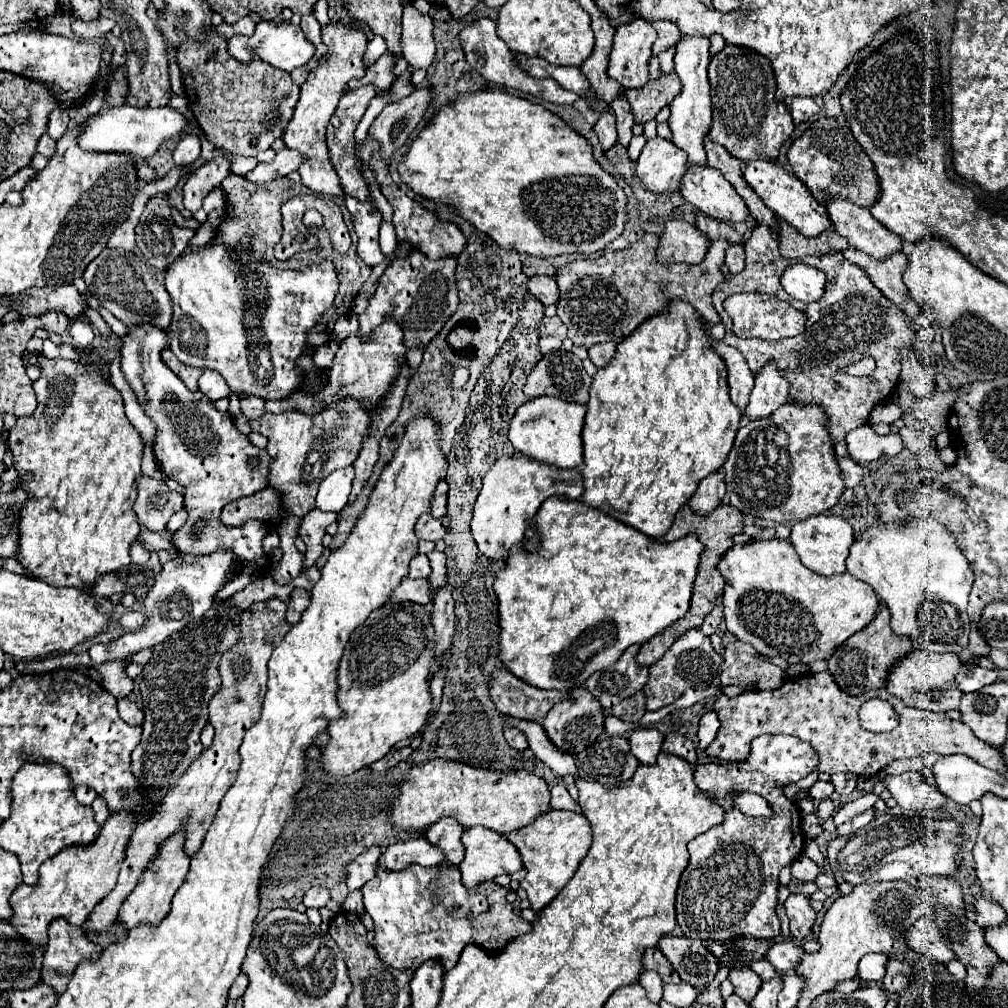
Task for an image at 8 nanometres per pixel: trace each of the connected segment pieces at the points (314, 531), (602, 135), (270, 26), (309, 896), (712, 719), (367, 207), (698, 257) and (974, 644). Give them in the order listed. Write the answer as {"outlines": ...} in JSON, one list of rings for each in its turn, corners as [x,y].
{"outlines":[[[[311,510],[311,514],[307,514],[307,518],[303,518],[301,528],[299,528],[299,538],[305,542],[307,550],[303,552],[303,570],[307,570],[309,566],[313,566],[321,554],[323,554],[323,544],[321,538],[325,536],[325,530],[329,524],[337,522],[337,514],[335,512],[321,512],[321,510]]],[[[597,104],[595,106],[595,112],[601,116],[597,126],[595,126],[595,132],[599,136],[599,142],[601,142],[601,148],[607,152],[615,142],[617,142],[617,130],[615,130],[615,116],[607,112],[607,104]]],[[[273,20],[273,22],[259,22],[255,26],[255,34],[253,36],[233,36],[229,42],[227,42],[227,50],[229,54],[239,60],[241,64],[249,64],[251,62],[251,52],[257,54],[263,62],[279,68],[279,70],[285,70],[285,72],[291,72],[299,66],[305,66],[313,54],[315,54],[315,48],[311,48],[311,42],[307,42],[307,38],[303,38],[303,32],[299,26],[293,26],[291,22],[283,22],[283,20]]],[[[315,886],[315,888],[307,890],[303,896],[303,904],[307,908],[323,908],[327,904],[327,900],[329,900],[329,890],[323,886]]],[[[711,710],[707,712],[701,720],[699,720],[699,730],[697,730],[697,738],[699,738],[699,748],[705,750],[713,738],[717,736],[717,730],[719,730],[719,720],[717,720],[717,714]]],[[[347,196],[345,206],[351,212],[353,228],[355,234],[359,236],[357,244],[357,256],[367,264],[367,266],[377,266],[379,262],[385,260],[379,248],[379,224],[381,224],[381,214],[371,206],[371,202],[355,202],[355,198]]],[[[671,220],[665,222],[665,230],[659,236],[659,246],[657,246],[657,262],[659,264],[699,264],[709,248],[711,242],[699,234],[699,230],[683,220]]],[[[971,624],[971,634],[969,634],[969,652],[971,652],[971,658],[975,658],[975,656],[987,656],[987,658],[989,658],[989,652],[991,652],[991,648],[981,640],[981,636],[979,636],[975,624]]]]}

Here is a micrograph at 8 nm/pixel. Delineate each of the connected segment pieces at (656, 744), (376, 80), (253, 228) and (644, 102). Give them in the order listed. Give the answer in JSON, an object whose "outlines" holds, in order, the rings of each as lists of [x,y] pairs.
{"outlines":[[[[641,728],[641,730],[635,730],[631,734],[629,744],[631,744],[633,756],[641,764],[655,764],[657,754],[661,752],[663,740],[665,740],[665,736],[659,730],[655,730],[655,728]]],[[[385,52],[371,68],[367,68],[363,80],[351,80],[345,90],[349,92],[363,84],[373,84],[381,92],[381,90],[387,90],[393,80],[395,80],[395,74],[391,74],[391,58],[387,58],[387,52]]],[[[229,174],[221,182],[221,186],[227,192],[227,206],[225,206],[225,220],[217,226],[217,232],[215,232],[217,236],[213,238],[213,244],[225,244],[235,252],[251,252],[255,254],[255,260],[265,260],[271,266],[301,268],[299,254],[295,254],[287,262],[277,262],[273,258],[273,248],[283,234],[283,226],[281,226],[283,202],[287,202],[297,194],[307,194],[309,190],[299,182],[291,182],[289,178],[277,178],[273,182],[251,186],[243,176],[237,176],[237,174]]],[[[661,72],[659,78],[647,82],[643,90],[631,90],[627,94],[627,102],[635,116],[637,124],[645,124],[657,116],[657,112],[673,102],[673,98],[681,92],[681,80],[675,72]]]]}

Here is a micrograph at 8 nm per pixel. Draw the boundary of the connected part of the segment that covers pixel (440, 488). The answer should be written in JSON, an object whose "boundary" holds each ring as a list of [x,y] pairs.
{"boundary":[[[441,480],[439,484],[437,484],[437,488],[435,488],[435,494],[433,494],[433,500],[431,500],[431,514],[433,514],[433,518],[443,518],[445,516],[445,506],[447,506],[447,482],[445,480]]]}

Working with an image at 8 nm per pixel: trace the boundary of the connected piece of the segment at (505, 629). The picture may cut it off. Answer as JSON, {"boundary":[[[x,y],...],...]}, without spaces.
{"boundary":[[[547,498],[539,512],[533,518],[533,528],[539,534],[539,548],[537,550],[523,550],[521,544],[515,544],[509,550],[509,558],[503,570],[495,574],[493,582],[493,592],[499,600],[499,660],[505,664],[505,668],[517,676],[519,680],[525,680],[527,684],[543,690],[573,690],[581,686],[593,672],[603,672],[611,668],[619,656],[633,644],[645,644],[653,636],[661,634],[667,626],[671,626],[675,620],[679,620],[687,610],[689,610],[689,600],[691,600],[691,586],[697,574],[699,566],[699,556],[703,552],[703,544],[695,538],[695,534],[689,534],[683,540],[675,540],[671,544],[663,544],[661,540],[651,540],[643,536],[643,532],[595,510],[587,508],[581,502],[567,502],[565,498]]]}

